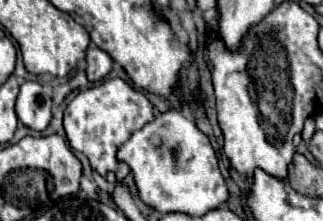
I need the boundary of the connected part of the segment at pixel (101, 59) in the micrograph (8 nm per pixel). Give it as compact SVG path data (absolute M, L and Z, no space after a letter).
M89 47L87 49L87 79L91 83L97 83L101 79L107 77L107 73L111 71L113 59L99 47Z

